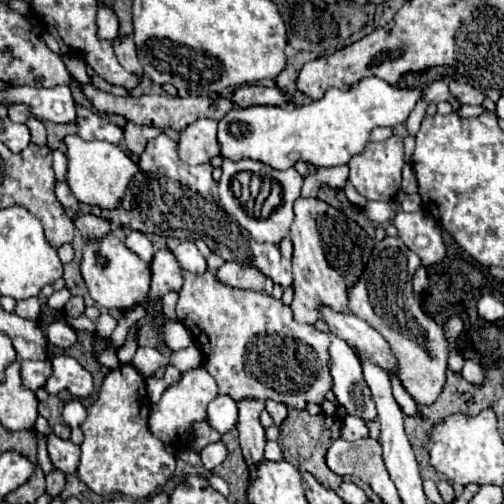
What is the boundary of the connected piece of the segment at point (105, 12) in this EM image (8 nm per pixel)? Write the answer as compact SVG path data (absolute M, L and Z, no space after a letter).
M98 6L96 24L98 24L98 38L100 40L110 40L112 42L118 36L118 18L116 18L112 8Z

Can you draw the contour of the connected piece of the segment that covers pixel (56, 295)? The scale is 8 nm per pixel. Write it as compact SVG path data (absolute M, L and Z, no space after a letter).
M65 287L61 291L53 292L46 302L50 307L62 310L70 299L70 296L72 296L70 291Z

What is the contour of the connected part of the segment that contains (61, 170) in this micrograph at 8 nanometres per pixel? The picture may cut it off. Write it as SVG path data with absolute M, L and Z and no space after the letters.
M51 149L53 156L53 168L57 181L65 180L67 173L67 159L60 150Z

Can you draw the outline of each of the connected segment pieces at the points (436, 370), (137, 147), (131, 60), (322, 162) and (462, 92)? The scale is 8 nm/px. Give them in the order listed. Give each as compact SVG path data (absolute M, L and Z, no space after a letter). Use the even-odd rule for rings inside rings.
M386 236L376 244L376 262L358 278L354 286L348 288L348 308L358 318L366 320L374 330L378 330L392 348L392 354L398 360L396 374L406 388L406 392L418 402L430 406L442 386L446 382L446 366L448 366L448 340L444 332L444 324L436 324L430 316L422 312L420 304L412 294L412 274L418 266L418 256L402 246L400 238ZM410 282L410 290L408 290Z
M128 122L124 126L124 134L126 134L126 146L130 148L130 152L134 154L140 154L146 146L146 142L158 134L166 132L172 140L178 141L178 133L172 128L150 128L150 126L140 126L140 124L134 124L134 122Z
M124 38L124 40L114 40L114 52L116 52L116 58L118 62L130 70L132 74L138 74L138 76L146 76L140 62L138 62L138 56L136 56L136 46L134 46L134 40L132 38Z
M362 78L348 92L328 88L324 98L302 108L294 106L250 106L232 108L218 122L220 156L232 162L252 158L276 170L286 170L294 162L310 162L314 166L340 166L354 154L360 154L368 142L368 134L376 126L396 126L406 122L416 102L424 96L424 88L398 88L380 78Z
M450 80L450 92L456 100L460 100L460 104L482 104L482 100L486 98L482 91L476 90L468 82Z

